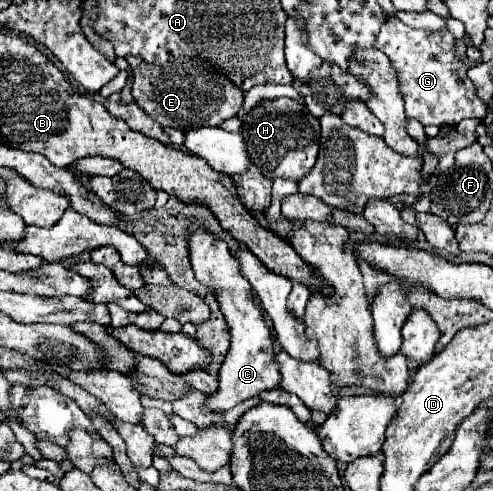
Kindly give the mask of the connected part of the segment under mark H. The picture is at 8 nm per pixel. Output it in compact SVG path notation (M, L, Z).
M288 97L258 103L242 119L242 139L250 153L250 161L262 169L268 179L284 177L300 181L316 163L320 121L308 113L304 103Z

